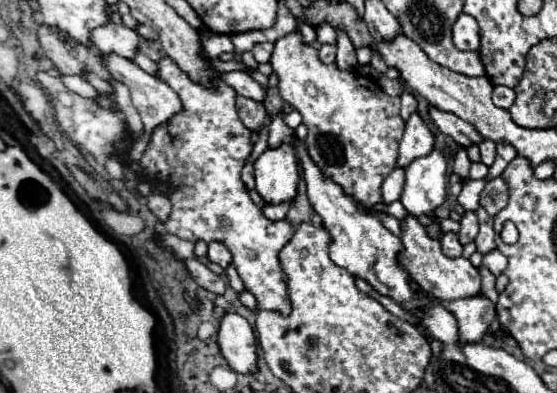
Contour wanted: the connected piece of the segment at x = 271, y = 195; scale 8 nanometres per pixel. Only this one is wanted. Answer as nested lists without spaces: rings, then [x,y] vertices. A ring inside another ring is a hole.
[[[291,144],[277,148],[265,148],[265,152],[253,162],[255,188],[267,204],[291,202],[297,194],[299,162]]]

